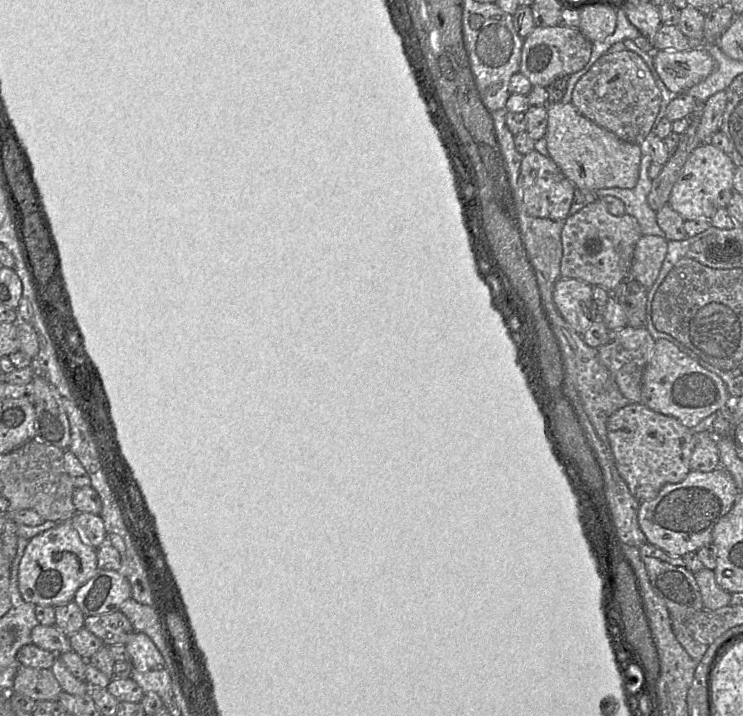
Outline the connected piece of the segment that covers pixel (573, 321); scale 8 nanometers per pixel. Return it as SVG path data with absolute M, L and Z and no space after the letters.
M560 277L554 288L554 302L560 315L580 334L595 321L593 286L582 280Z

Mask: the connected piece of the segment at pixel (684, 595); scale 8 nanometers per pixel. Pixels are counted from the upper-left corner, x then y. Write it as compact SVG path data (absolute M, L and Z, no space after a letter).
M645 543L640 548L640 556L645 564L651 586L664 601L672 624L673 633L678 642L696 662L700 662L707 651L708 645L694 639L687 628L687 620L703 609L703 602L694 573L683 564L682 557L674 557L658 547Z

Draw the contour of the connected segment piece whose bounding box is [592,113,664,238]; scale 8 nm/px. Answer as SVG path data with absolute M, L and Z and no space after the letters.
M659 113L652 125L652 128L640 144L641 162L639 178L633 188L605 188L592 191L598 198L613 196L620 199L625 206L625 214L633 216L639 223L642 235L654 235L664 238L656 220L656 212L648 204L648 195L652 187L652 180L649 178L649 167L651 165L651 141L656 136L656 128L661 120L658 120Z

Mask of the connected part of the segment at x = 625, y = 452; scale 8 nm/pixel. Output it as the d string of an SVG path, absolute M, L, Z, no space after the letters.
M641 402L629 403L609 417L607 431L617 469L639 502L654 499L663 486L681 482L691 471L695 433L672 416L654 412Z

